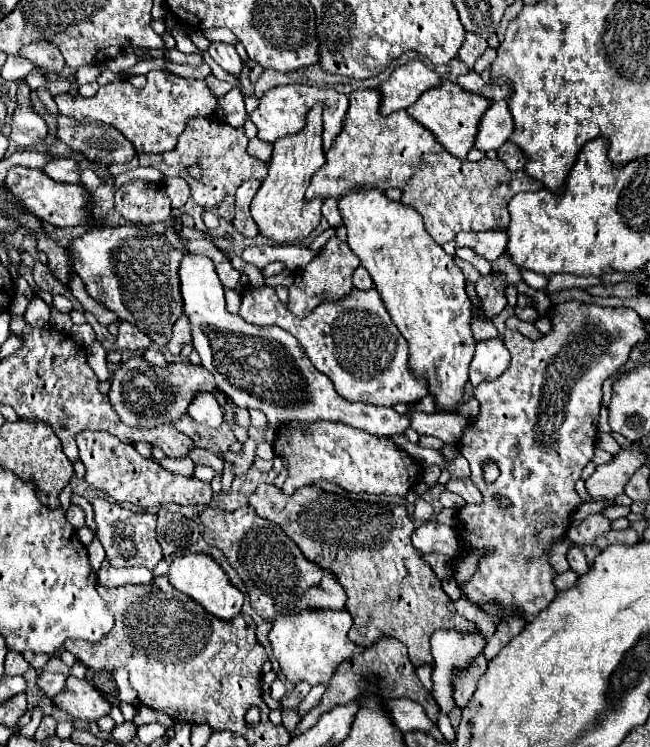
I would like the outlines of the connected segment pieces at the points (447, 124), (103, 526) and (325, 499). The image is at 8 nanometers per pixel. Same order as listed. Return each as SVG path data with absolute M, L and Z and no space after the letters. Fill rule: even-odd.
M442 79L440 85L424 91L416 103L412 103L406 113L412 115L412 119L416 119L422 127L430 129L432 135L436 137L436 141L442 143L442 147L460 159L466 159L466 153L472 149L472 141L476 137L476 129L478 129L478 121L484 113L484 109L488 109L490 101L484 97L476 97L474 93L468 93L464 89L460 89L460 85Z
M106 499L92 501L98 525L98 539L106 549L106 557L112 567L146 567L154 569L162 559L162 549L156 541L156 515L154 513L136 513L118 503Z
M260 485L250 495L250 505L256 509L256 513L264 519L274 521L284 529L284 533L300 547L304 557L316 565L322 567L322 557L334 557L332 573L336 575L338 583L344 587L346 593L346 605L344 609L352 615L354 625L348 633L350 641L360 647L370 647L384 635L394 637L402 641L408 647L410 661L414 667L420 667L424 663L434 665L432 653L430 653L430 637L436 629L456 629L460 633L476 633L478 627L470 621L466 621L462 615L456 613L452 599L444 593L440 579L434 575L434 571L422 561L418 551L414 549L410 535L414 531L414 523L410 521L404 507L388 507L378 505L376 511L372 511L372 505L368 503L368 511L360 511L356 503L338 503L342 501L340 495L332 495L322 491L316 485L308 485L304 489L298 489L294 495L284 495L274 485ZM352 545L382 545L378 549L362 549Z

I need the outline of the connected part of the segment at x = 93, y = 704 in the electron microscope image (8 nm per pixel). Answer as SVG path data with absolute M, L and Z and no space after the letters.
M68 677L66 687L56 697L52 697L52 703L70 717L82 721L98 721L112 709L112 705L98 693L94 685L76 677Z

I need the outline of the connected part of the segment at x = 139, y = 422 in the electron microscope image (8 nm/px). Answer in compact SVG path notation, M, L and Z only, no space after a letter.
M132 355L126 363L122 363L120 369L112 375L110 383L112 387L108 397L114 411L120 415L122 423L140 429L148 429L160 423L174 423L186 413L188 401L192 401L192 393L196 393L196 389L216 389L212 373L208 373L208 369L204 369L202 365L190 365L186 361L180 361L168 365L168 369L160 369L140 355Z

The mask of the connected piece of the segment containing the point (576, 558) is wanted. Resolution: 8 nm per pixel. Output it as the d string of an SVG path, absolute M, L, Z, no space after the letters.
M578 545L570 547L570 551L568 551L568 563L570 563L570 569L574 573L578 573L578 575L582 575L582 573L588 571L588 563L586 563L584 551Z

